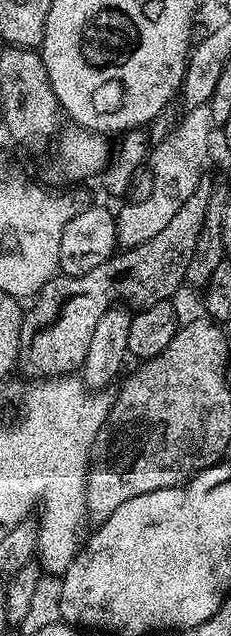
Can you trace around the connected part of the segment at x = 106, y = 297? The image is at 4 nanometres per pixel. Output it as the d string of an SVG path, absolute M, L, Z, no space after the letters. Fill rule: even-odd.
M207 173L199 180L199 188L187 198L179 211L175 212L174 218L151 240L145 241L139 246L114 253L112 257L99 264L98 267L85 273L83 276L71 276L66 278L58 276L41 289L40 294L32 299L33 307L24 311L21 319L21 353L19 355L19 370L26 374L26 379L40 380L43 378L55 378L69 376L80 371L87 356L89 343L93 331L101 316L112 306L126 304L132 309L145 309L151 304L168 301L173 294L184 285L188 261L195 250L195 240L202 231L203 220L206 218L207 204L213 195L215 183L211 180L212 175Z

